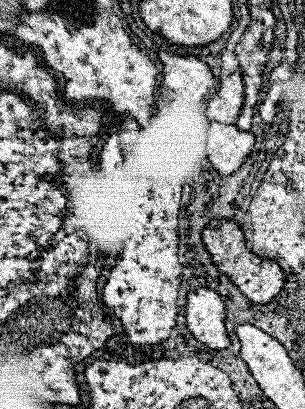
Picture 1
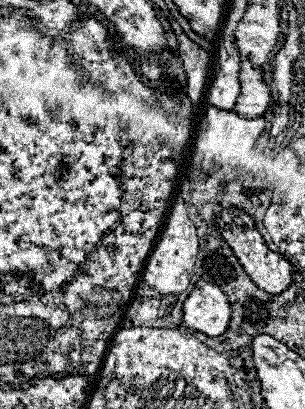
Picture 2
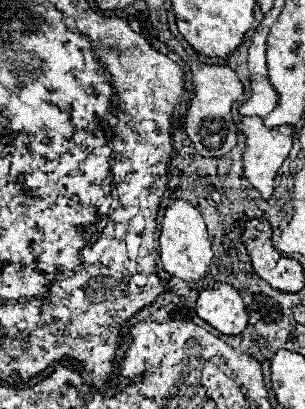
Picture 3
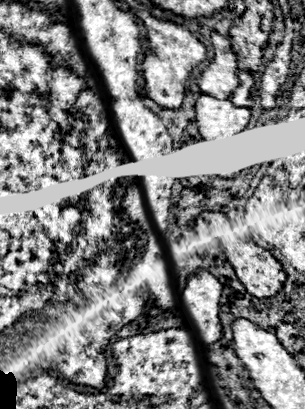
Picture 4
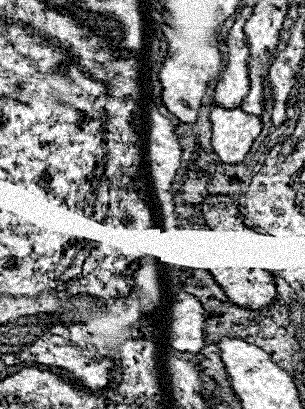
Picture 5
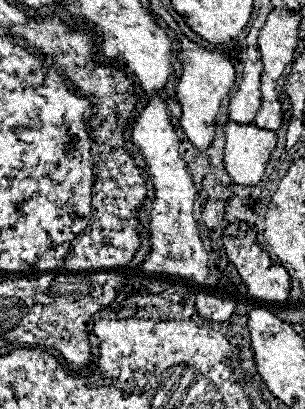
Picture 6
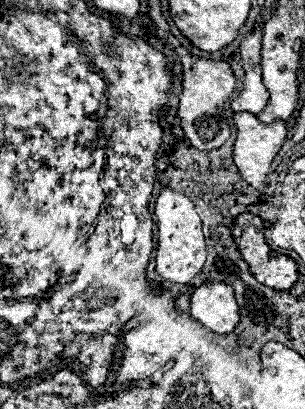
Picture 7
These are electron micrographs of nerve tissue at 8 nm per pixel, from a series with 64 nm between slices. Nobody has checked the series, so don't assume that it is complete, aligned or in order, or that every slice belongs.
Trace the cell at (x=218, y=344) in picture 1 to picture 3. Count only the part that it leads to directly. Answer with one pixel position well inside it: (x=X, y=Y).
(x=221, y=306)

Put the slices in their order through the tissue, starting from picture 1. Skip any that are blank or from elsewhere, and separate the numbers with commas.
1, 4, 5, 6, 2, 7, 3

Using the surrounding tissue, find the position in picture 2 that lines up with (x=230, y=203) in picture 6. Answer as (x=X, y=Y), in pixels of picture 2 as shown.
(x=222, y=186)

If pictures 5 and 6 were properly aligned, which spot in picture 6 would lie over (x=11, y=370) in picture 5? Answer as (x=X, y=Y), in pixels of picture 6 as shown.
(x=0, y=350)

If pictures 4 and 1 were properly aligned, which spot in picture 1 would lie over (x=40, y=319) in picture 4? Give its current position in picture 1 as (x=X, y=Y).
(x=30, y=323)

